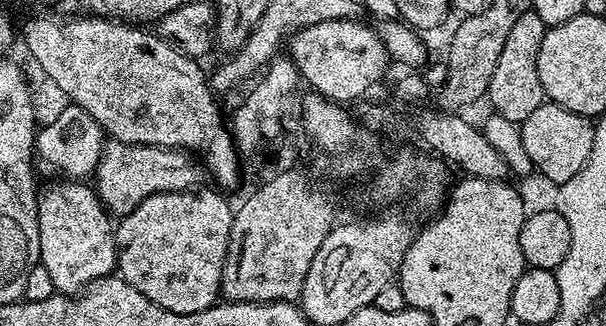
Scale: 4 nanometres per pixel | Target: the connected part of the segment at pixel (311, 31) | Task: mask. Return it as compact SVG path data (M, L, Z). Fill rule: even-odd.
M360 18L340 19L339 21L319 21L319 25L305 27L293 32L287 43L287 55L301 72L301 78L306 84L313 86L312 90L334 103L349 105L352 99L365 95L385 75L385 70L391 67L391 60L383 41L378 37L372 26L361 23Z

